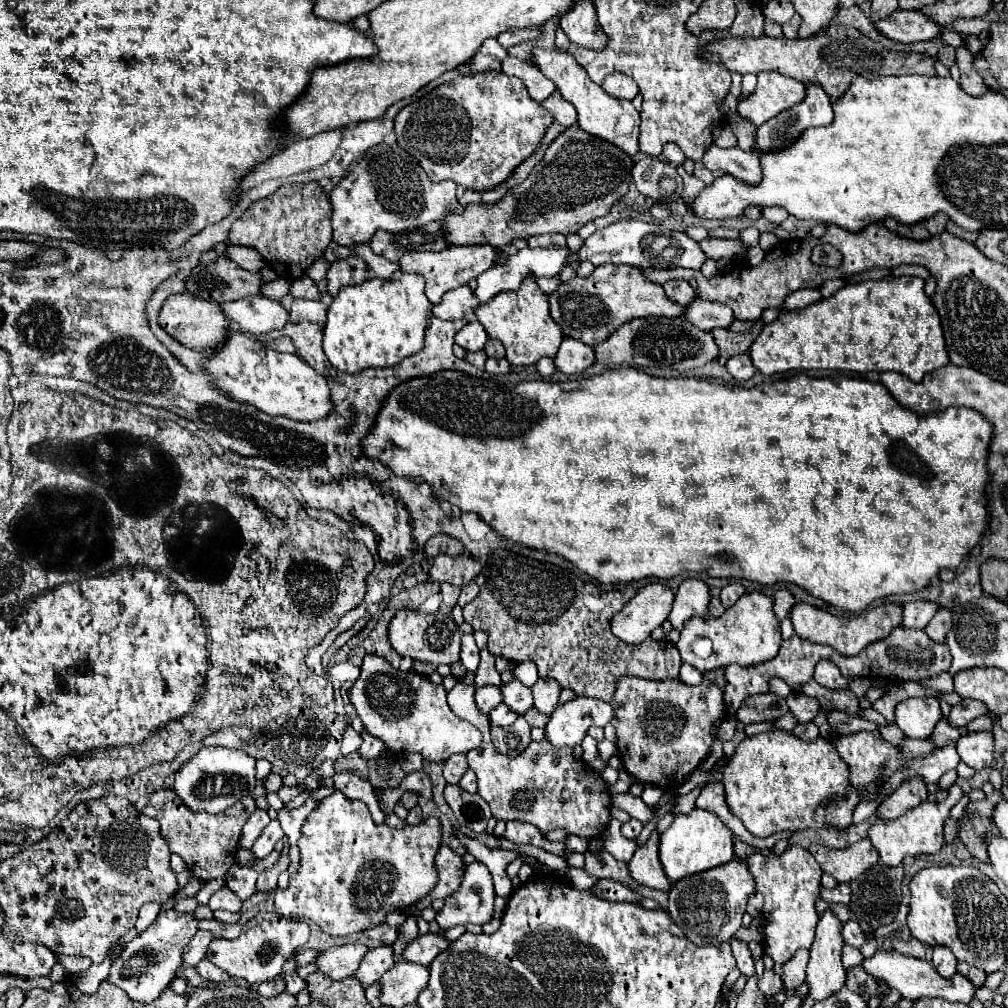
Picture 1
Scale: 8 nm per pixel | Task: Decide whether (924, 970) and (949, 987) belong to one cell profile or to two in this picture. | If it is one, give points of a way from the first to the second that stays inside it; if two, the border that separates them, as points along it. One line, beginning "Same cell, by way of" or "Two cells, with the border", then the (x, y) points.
Same cell, by way of (937, 978)

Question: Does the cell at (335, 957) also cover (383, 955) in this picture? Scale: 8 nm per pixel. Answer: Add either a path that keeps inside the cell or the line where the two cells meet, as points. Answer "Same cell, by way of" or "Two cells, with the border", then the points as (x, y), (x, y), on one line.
Two cells, with the border (355, 975), (355, 972), (359, 969), (359, 966), (363, 961), (363, 958), (366, 958), (367, 952), (370, 949)

